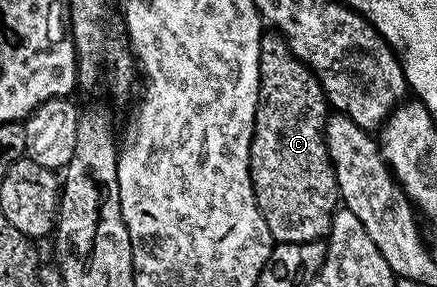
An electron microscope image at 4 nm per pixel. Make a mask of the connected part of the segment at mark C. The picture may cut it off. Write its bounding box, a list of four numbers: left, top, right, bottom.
[251,31,341,244]

